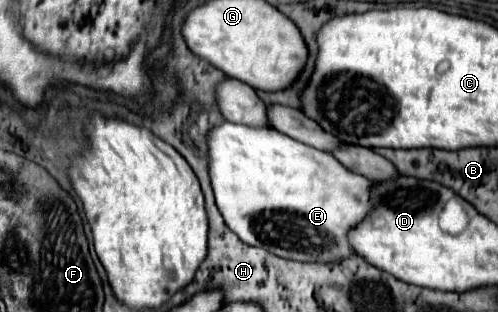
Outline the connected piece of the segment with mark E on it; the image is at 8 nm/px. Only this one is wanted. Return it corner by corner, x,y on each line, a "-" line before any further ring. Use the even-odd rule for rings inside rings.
223,122
209,132
207,144
211,156
209,174
217,208
225,224
245,244
265,248
275,256
297,262
335,264
355,256
347,236
373,210
373,204
369,204
369,188
373,188
371,180
347,170
333,154
297,142
275,128
251,128

